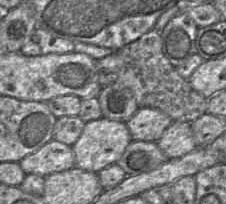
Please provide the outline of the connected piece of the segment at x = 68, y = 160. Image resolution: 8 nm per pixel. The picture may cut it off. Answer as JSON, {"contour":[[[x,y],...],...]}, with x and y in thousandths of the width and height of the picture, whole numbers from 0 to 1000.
{"contour":[[[235,681],[80,799],[111,853],[164,853],[199,873],[230,848],[323,824],[332,765],[319,716]]]}

